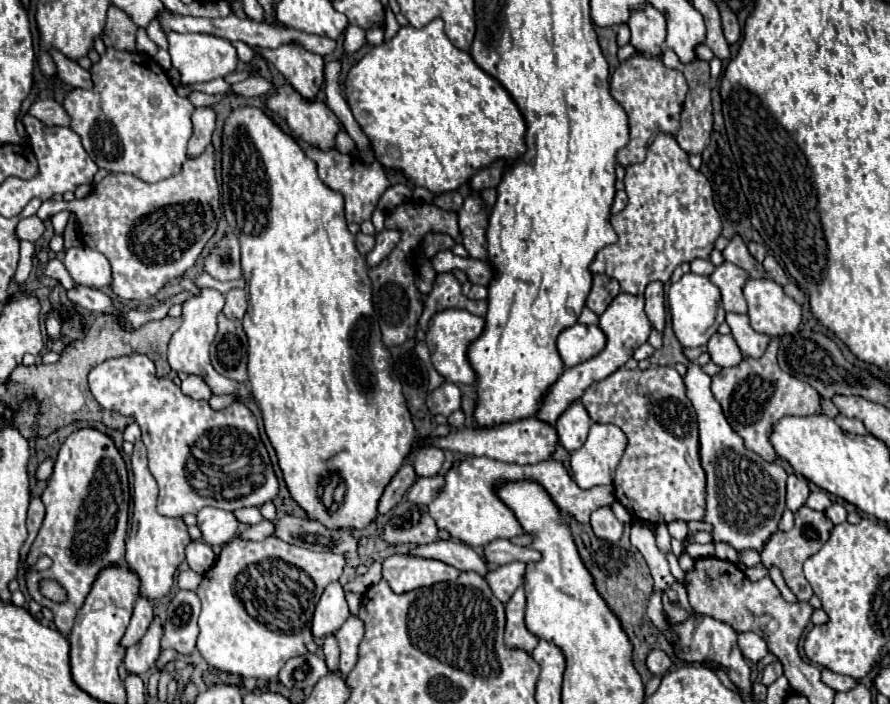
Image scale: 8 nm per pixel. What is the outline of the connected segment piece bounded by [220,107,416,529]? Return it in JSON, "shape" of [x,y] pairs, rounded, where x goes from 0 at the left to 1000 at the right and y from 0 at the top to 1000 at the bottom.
{"shape":[[[267,152],[258,158],[258,163],[252,172],[249,186],[249,300],[256,314],[256,325],[263,331],[263,337],[270,345],[272,365],[283,365],[281,376],[281,393],[279,402],[279,422],[281,436],[272,453],[276,479],[279,479],[279,544],[285,570],[290,572],[294,592],[297,592],[297,609],[303,624],[303,629],[310,638],[315,666],[319,672],[319,683],[326,695],[326,703],[333,709],[333,714],[355,740],[364,743],[369,751],[407,751],[411,749],[420,734],[425,723],[425,709],[436,689],[436,683],[445,675],[449,661],[454,658],[456,646],[461,643],[463,632],[467,629],[467,609],[463,601],[463,592],[456,581],[452,550],[438,530],[438,501],[429,487],[425,450],[420,445],[418,433],[418,402],[413,396],[413,374],[411,365],[402,359],[398,348],[398,334],[389,322],[387,308],[387,280],[384,274],[378,274],[369,268],[357,251],[355,232],[346,226],[339,214],[339,209],[333,203],[330,195],[319,189],[306,166],[290,152]]]}

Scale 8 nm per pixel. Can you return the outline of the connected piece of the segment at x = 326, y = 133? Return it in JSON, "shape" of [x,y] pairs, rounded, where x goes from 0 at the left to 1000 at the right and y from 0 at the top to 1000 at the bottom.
{"shape":[[[326,121],[312,124],[312,129],[301,138],[299,149],[303,158],[319,166],[335,197],[357,212],[373,209],[380,183],[384,183],[380,166],[364,146],[344,143]]]}

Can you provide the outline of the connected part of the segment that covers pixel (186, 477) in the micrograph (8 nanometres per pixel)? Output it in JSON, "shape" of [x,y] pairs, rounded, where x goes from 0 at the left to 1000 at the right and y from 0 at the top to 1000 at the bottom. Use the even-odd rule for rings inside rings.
{"shape":[[[142,504],[121,510],[106,521],[99,533],[101,555],[108,570],[124,584],[139,592],[151,592],[160,609],[160,626],[166,638],[169,672],[173,675],[180,706],[178,729],[187,734],[207,734],[209,729],[222,729],[227,720],[245,720],[252,726],[265,726],[272,720],[294,720],[312,703],[312,680],[306,666],[301,641],[292,624],[288,592],[272,572],[261,572],[252,584],[240,584],[234,570],[218,570],[209,564],[200,547],[189,536],[173,533],[173,516],[164,504]]]}

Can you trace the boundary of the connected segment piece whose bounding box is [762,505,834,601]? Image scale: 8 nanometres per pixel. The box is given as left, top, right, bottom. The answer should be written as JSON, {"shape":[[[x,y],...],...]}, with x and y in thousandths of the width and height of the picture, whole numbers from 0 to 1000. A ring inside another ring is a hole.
{"shape":[[[906,717],[899,720],[899,723],[892,729],[892,734],[894,734],[894,743],[892,743],[892,749],[890,749],[888,754],[874,754],[874,757],[870,757],[867,766],[861,771],[861,777],[858,777],[858,783],[856,783],[856,800],[858,800],[863,808],[865,808],[865,805],[874,805],[874,808],[879,811],[879,820],[881,820],[885,837],[888,837],[899,854],[908,854],[908,851],[915,845],[915,839],[912,839],[910,828],[906,825],[906,820],[903,820],[903,814],[901,814],[901,800],[903,800],[908,791],[912,791],[915,786],[921,783],[921,777],[926,774],[926,768],[930,768],[937,743],[930,740],[928,729],[917,729],[915,723],[908,723]]]}

